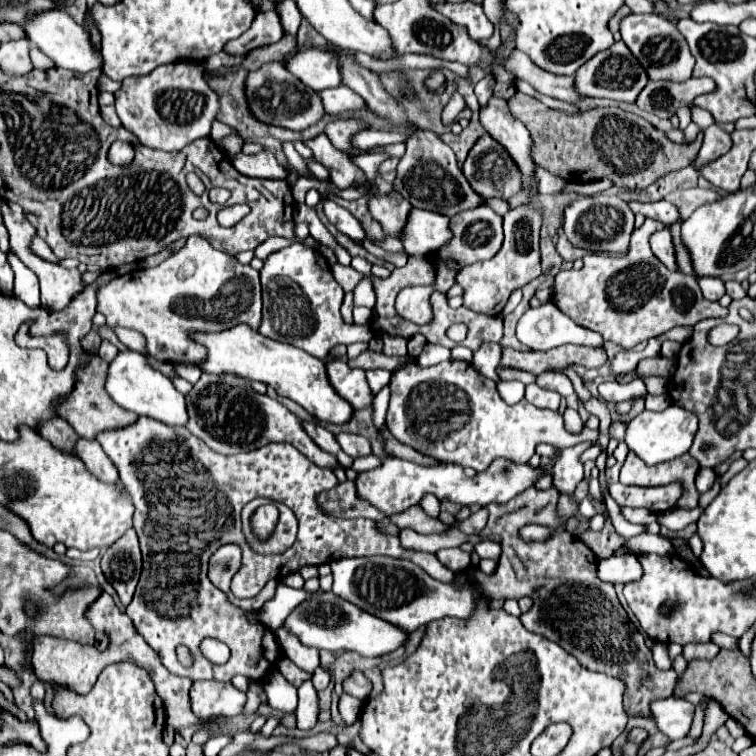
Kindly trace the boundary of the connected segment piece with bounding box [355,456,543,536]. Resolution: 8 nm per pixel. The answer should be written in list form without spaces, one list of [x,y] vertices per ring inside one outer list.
[[[389,456],[381,462],[379,468],[361,472],[355,480],[357,484],[357,494],[361,500],[367,500],[371,506],[381,510],[385,514],[383,520],[379,520],[375,526],[377,530],[383,530],[383,534],[389,536],[399,536],[399,526],[391,522],[393,514],[405,512],[409,506],[419,506],[423,496],[433,494],[437,500],[449,500],[459,506],[487,506],[491,502],[509,502],[509,498],[517,496],[525,488],[533,486],[535,480],[543,476],[541,468],[531,468],[529,464],[513,464],[509,460],[495,460],[485,472],[477,474],[475,478],[465,476],[463,468],[459,464],[451,462],[437,462],[435,466],[421,466],[403,458]]]

